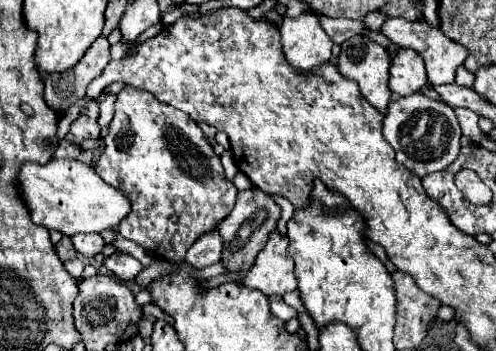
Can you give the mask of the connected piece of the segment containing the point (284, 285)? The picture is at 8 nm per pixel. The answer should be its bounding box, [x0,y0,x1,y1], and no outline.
[227,230,297,296]

